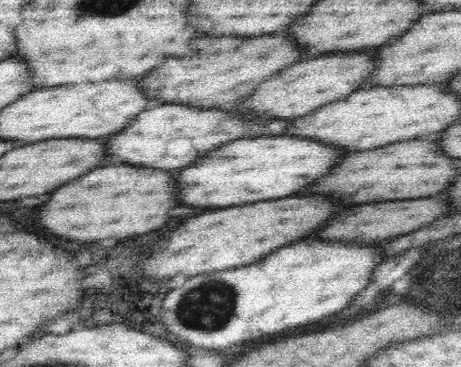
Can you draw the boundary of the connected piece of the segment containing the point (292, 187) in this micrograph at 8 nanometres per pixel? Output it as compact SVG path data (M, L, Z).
M290 135L234 140L231 144L210 150L202 160L180 172L182 202L190 206L240 206L258 200L280 200L302 192L348 156L348 149L328 146L322 141Z

